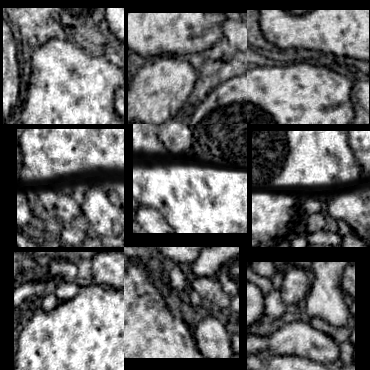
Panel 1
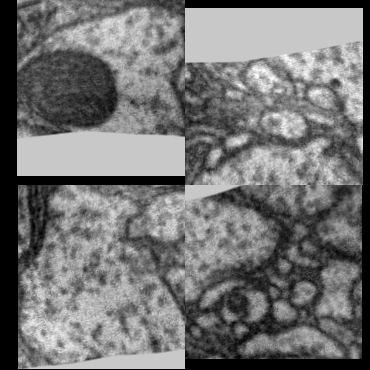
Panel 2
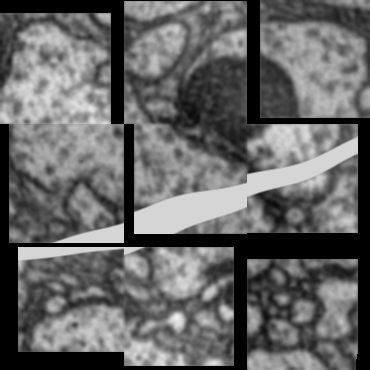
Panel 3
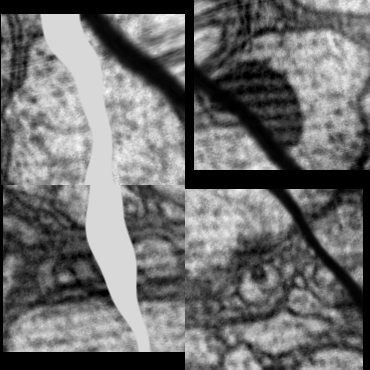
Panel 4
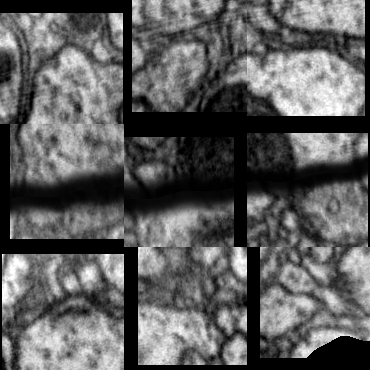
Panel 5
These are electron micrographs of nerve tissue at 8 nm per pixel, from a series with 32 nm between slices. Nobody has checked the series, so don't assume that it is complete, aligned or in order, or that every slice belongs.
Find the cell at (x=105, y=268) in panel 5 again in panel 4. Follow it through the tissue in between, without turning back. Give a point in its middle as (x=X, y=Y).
(x=153, y=254)

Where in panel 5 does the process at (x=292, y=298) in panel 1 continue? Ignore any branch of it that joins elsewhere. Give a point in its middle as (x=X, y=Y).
(x=322, y=250)

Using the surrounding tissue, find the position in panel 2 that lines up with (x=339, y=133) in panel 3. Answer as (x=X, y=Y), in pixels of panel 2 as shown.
(x=184, y=123)

